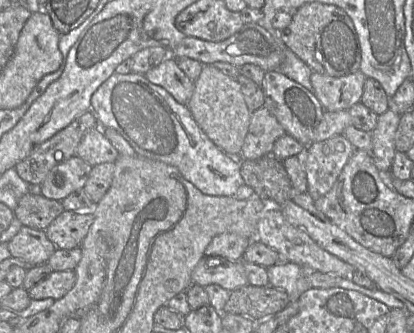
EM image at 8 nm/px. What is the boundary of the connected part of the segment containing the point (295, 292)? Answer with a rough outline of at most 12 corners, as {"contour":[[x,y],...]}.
{"contour":[[295,263],[267,268],[269,285],[292,300],[311,288]]}

